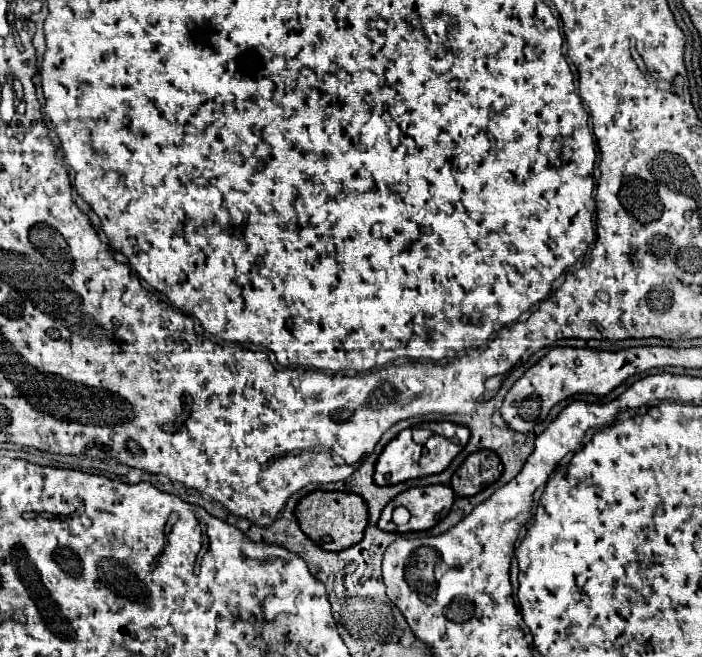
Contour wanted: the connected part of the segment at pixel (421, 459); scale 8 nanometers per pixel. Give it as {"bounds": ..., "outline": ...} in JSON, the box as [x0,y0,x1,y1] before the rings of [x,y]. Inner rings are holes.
{"bounds":[374,422,470,486],"outline":[[[424,422],[424,424],[420,424],[420,428],[430,430],[430,438],[424,444],[414,442],[412,430],[402,430],[382,450],[382,454],[378,456],[378,462],[376,462],[376,472],[374,472],[374,482],[378,486],[390,486],[390,484],[400,484],[406,480],[422,478],[422,476],[440,474],[442,470],[446,470],[446,466],[450,466],[450,462],[466,446],[466,442],[470,438],[470,430],[466,430],[460,424],[452,424],[452,422],[432,422],[432,424]]]}

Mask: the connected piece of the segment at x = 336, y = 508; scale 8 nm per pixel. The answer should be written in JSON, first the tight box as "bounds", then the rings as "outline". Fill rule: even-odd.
{"bounds":[294,490,368,552],"outline":[[[314,490],[298,502],[294,514],[298,518],[300,530],[312,542],[316,542],[318,546],[322,546],[330,552],[340,552],[344,548],[358,544],[364,536],[364,528],[368,526],[368,506],[358,494],[352,494],[352,492]]]}

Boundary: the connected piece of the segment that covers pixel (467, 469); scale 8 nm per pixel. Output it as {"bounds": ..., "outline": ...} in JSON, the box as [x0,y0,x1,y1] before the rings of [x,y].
{"bounds":[450,452,502,496],"outline":[[[474,452],[452,476],[450,486],[456,496],[474,496],[482,490],[484,484],[498,480],[500,474],[502,474],[502,464],[494,454]]]}

